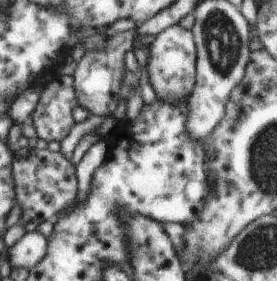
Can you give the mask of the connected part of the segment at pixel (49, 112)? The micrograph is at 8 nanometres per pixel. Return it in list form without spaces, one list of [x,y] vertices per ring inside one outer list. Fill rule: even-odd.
[[[63,75],[51,81],[32,114],[38,137],[48,142],[65,140],[78,123],[75,108],[79,105],[74,75]]]

